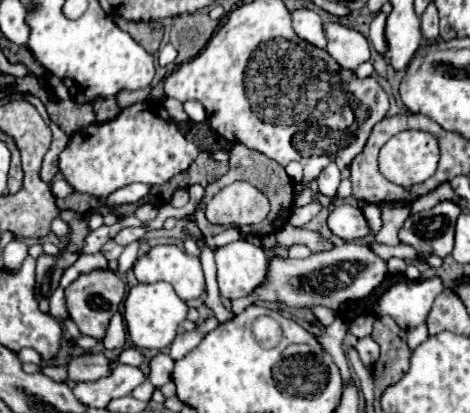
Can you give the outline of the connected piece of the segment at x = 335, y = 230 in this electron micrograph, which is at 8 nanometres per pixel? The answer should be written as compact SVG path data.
M336 206L330 216L328 216L328 228L332 230L332 234L336 234L338 238L350 242L350 240L360 240L366 234L370 234L370 228L362 216L360 208L354 206Z

